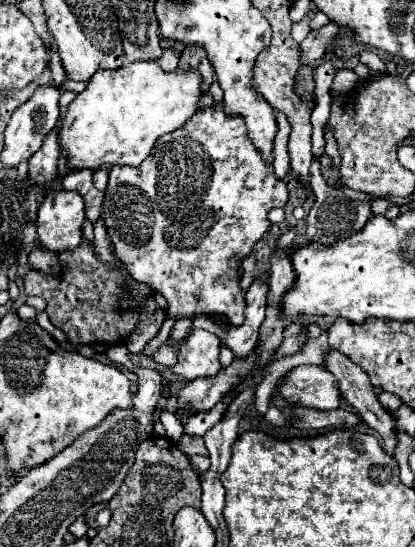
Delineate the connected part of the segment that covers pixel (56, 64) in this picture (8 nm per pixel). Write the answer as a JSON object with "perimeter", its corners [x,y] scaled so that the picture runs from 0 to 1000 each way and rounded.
{"perimeter":[[[120,95],[118,124],[133,150],[130,154],[135,157],[147,157],[159,146],[159,133],[147,106],[137,95]]]}

